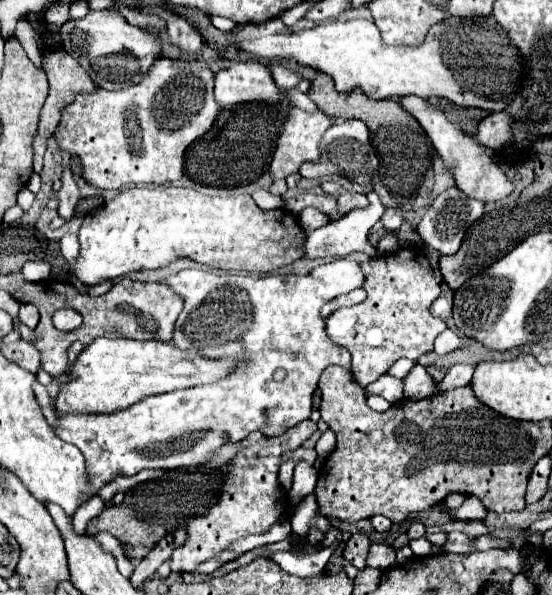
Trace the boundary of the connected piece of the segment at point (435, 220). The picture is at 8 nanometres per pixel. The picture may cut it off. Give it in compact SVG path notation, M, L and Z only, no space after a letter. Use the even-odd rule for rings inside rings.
M456 186L444 190L440 196L436 196L436 200L432 202L432 206L426 210L424 218L418 224L418 234L420 238L434 250L438 250L440 254L454 254L460 248L460 242L468 230L468 226L472 222L476 222L482 216L482 202L480 200L472 200L466 194L462 194Z

